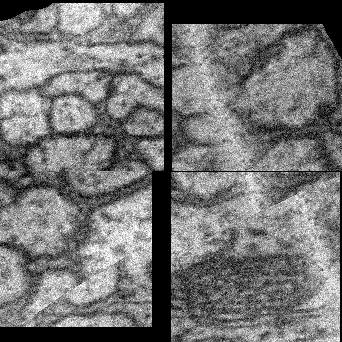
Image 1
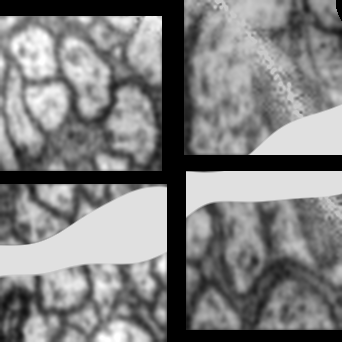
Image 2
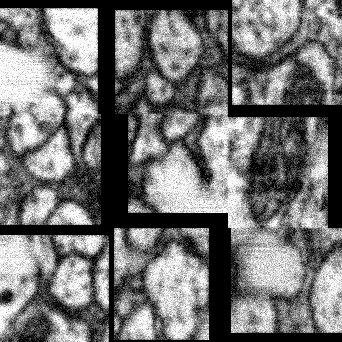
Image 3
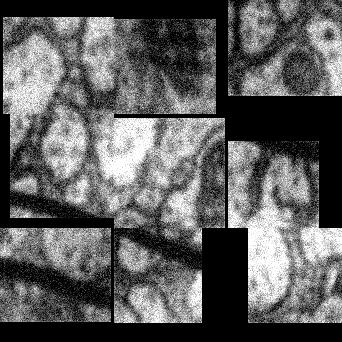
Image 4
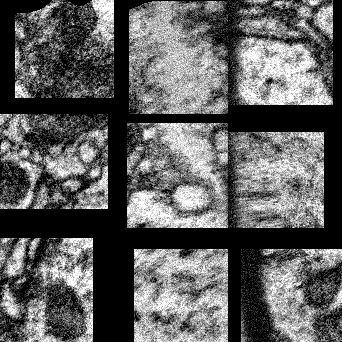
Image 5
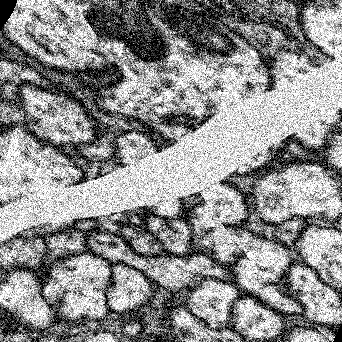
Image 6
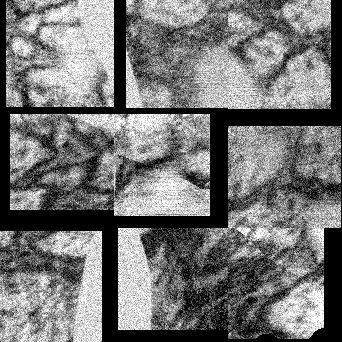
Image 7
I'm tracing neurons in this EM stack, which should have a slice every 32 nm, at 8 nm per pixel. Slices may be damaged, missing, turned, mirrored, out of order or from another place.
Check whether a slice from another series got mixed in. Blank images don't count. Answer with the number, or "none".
5

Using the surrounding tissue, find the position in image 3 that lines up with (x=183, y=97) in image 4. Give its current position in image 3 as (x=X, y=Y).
(x=260, y=227)

